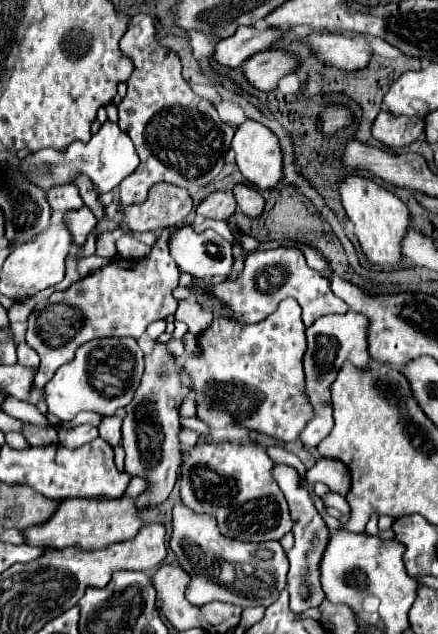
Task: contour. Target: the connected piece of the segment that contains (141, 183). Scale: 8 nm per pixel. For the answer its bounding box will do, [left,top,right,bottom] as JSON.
[118,16,234,208]

